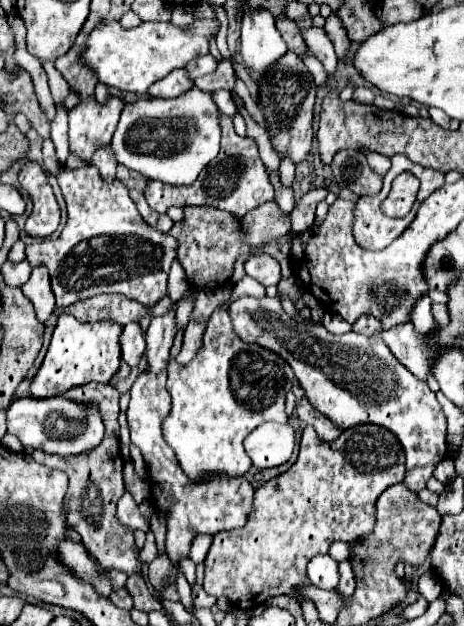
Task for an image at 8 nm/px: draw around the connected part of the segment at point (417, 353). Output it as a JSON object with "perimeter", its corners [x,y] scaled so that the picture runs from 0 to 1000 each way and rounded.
{"perimeter":[[[869,516],[830,529],[825,545],[864,583],[873,583],[899,605],[920,609],[920,599],[929,596],[925,567],[933,564],[933,551],[916,551],[907,548],[907,542],[899,542],[890,516]]]}

